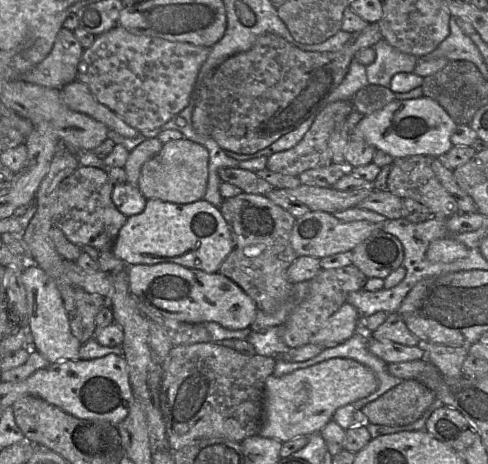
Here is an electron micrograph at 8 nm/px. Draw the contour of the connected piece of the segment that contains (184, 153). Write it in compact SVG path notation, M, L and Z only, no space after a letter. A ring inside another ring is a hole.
M187 138L164 143L162 149L141 168L138 187L146 199L176 204L202 200L208 184L209 152L206 147Z

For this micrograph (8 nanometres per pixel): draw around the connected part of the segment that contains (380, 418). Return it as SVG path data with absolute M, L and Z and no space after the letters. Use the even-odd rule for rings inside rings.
M406 379L361 408L367 423L400 426L418 420L437 400L436 394L417 379Z

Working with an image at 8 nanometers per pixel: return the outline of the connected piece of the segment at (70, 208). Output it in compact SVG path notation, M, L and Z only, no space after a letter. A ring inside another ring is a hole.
M79 166L59 185L53 226L79 247L91 246L99 252L111 251L120 229L127 220L112 201L113 187L105 169Z

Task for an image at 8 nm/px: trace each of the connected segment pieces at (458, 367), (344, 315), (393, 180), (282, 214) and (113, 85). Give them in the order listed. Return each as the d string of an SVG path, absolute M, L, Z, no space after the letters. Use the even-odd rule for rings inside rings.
M420 341L421 347L426 353L426 360L434 364L443 377L463 376L463 362L469 355L469 348L450 347L437 343Z
M343 304L310 338L309 343L323 347L334 347L359 331L359 312L351 304Z
M415 155L395 159L387 178L388 190L401 199L411 198L426 206L434 216L450 218L458 213L455 198L443 187L431 167L431 157Z
M247 193L224 199L219 210L231 231L234 248L218 273L238 284L254 300L258 310L274 313L288 299L293 288L287 270L298 257L291 245L296 218L266 196Z
M116 26L96 36L93 44L84 49L77 79L89 87L100 103L115 112L131 127L138 131L157 129L188 106L198 74L209 53L210 47L134 34Z

